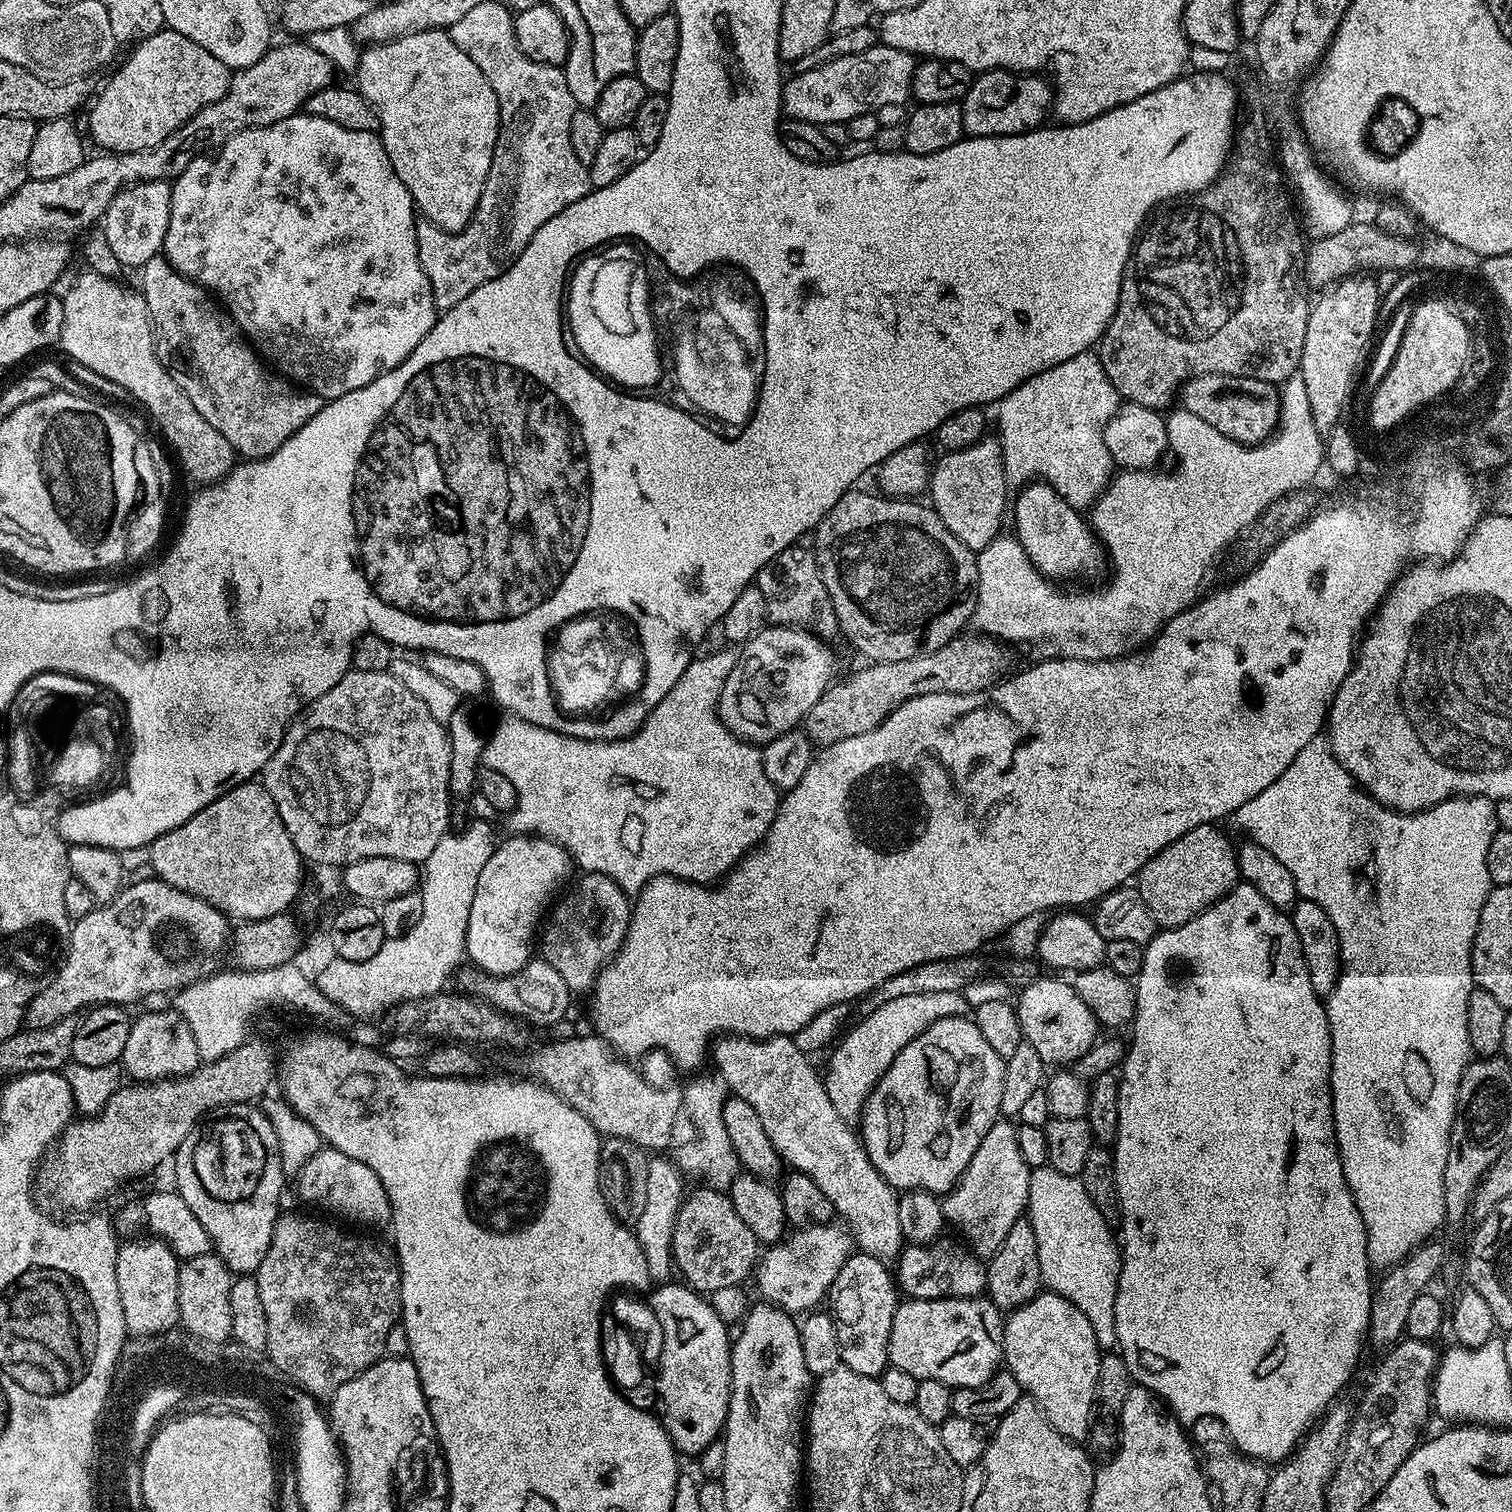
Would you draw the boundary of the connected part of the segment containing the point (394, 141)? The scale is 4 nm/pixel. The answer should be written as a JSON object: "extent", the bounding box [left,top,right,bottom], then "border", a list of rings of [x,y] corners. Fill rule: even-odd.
{"extent":[354,28,500,232],"border":[[[431,28],[365,47],[356,63],[354,79],[355,87],[376,111],[378,135],[394,166],[394,174],[410,190],[419,215],[444,232],[463,232],[478,206],[478,198],[482,198],[492,151],[500,137],[498,94],[486,82],[486,74],[454,46],[447,31]]]}

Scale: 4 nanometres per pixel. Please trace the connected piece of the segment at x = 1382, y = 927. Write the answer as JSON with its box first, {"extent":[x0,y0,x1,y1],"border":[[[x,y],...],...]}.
{"extent":[1234,738,1498,1270],"border":[[[1317,738],[1310,741],[1306,746],[1302,746],[1298,758],[1294,758],[1294,762],[1290,762],[1290,766],[1286,766],[1286,770],[1282,770],[1282,774],[1278,774],[1278,778],[1274,778],[1274,782],[1270,782],[1270,786],[1266,786],[1266,790],[1262,790],[1262,794],[1254,794],[1254,798],[1250,798],[1250,802],[1246,802],[1246,806],[1239,808],[1234,813],[1235,820],[1237,826],[1248,835],[1245,837],[1251,843],[1258,846],[1266,846],[1266,850],[1270,850],[1270,854],[1274,854],[1274,858],[1278,858],[1278,862],[1282,862],[1282,866],[1286,866],[1286,870],[1290,870],[1290,874],[1294,878],[1297,897],[1309,900],[1310,902],[1318,902],[1318,906],[1322,906],[1322,910],[1326,910],[1326,914],[1330,914],[1330,922],[1334,922],[1334,930],[1338,930],[1340,977],[1336,983],[1335,990],[1326,998],[1328,1025],[1330,1026],[1330,1038],[1332,1039],[1332,1113],[1334,1114],[1334,1130],[1336,1131],[1336,1150],[1340,1154],[1342,1174],[1350,1186],[1352,1197],[1358,1206],[1358,1214],[1362,1214],[1362,1222],[1368,1231],[1366,1234],[1368,1263],[1377,1269],[1380,1267],[1380,1270],[1393,1268],[1395,1264],[1403,1262],[1410,1253],[1415,1252],[1429,1238],[1435,1237],[1432,1235],[1439,1230],[1440,1223],[1445,1223],[1446,1220],[1444,1215],[1444,1167],[1446,1166],[1446,1154],[1448,1153],[1448,1135],[1456,1117],[1458,1086],[1462,1082],[1462,1074],[1467,1070],[1470,1057],[1473,1055],[1472,1047],[1470,1046],[1470,1034],[1468,1033],[1468,1003],[1470,1002],[1470,994],[1474,987],[1472,978],[1472,943],[1478,930],[1478,918],[1482,914],[1482,906],[1486,902],[1489,892],[1494,887],[1490,878],[1490,870],[1486,870],[1486,850],[1490,850],[1490,838],[1498,831],[1496,804],[1484,796],[1453,796],[1451,800],[1444,800],[1440,804],[1424,808],[1421,812],[1397,812],[1394,808],[1388,808],[1385,804],[1378,803],[1367,790],[1361,788],[1357,784],[1356,779],[1336,760],[1331,747],[1323,739]]]}

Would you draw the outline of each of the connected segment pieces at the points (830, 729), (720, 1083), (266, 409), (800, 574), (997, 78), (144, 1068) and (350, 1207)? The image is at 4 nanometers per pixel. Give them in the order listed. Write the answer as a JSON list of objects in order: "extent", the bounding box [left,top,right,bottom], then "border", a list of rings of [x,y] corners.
[{"extent":[804,634,1006,747],"border":[[[961,634],[952,639],[938,651],[928,655],[915,656],[897,662],[869,663],[864,668],[850,675],[846,680],[839,680],[829,685],[819,702],[815,703],[808,712],[804,722],[808,739],[815,747],[828,747],[834,742],[844,741],[846,738],[857,737],[859,734],[869,733],[884,721],[890,713],[910,698],[920,697],[922,694],[970,694],[983,692],[992,687],[1003,675],[1006,664],[1005,647],[993,637],[983,634]]]},{"extent":[674,1074,741,1190],"border":[[[711,1074],[705,1080],[692,1080],[682,1088],[682,1104],[686,1116],[696,1127],[696,1137],[688,1140],[674,1155],[674,1163],[685,1177],[693,1176],[707,1187],[727,1190],[741,1171],[740,1159],[734,1146],[730,1146],[730,1134],[726,1134],[726,1122],[722,1122],[724,1103],[730,1099],[728,1083],[719,1074]]]},{"extent":[139,255,322,460],"border":[[[163,255],[150,258],[139,273],[142,295],[148,307],[148,317],[152,319],[152,337],[156,339],[156,353],[164,369],[178,382],[178,386],[194,402],[194,410],[230,442],[233,453],[249,460],[263,460],[274,454],[278,446],[285,444],[295,432],[302,430],[314,414],[322,407],[319,396],[301,390],[283,375],[277,374],[261,357],[255,347],[246,339],[240,327],[213,297],[207,288],[201,288],[190,278],[186,278]]]},{"extent":[754,542,838,638],"border":[[[800,542],[794,543],[766,562],[755,578],[754,587],[762,590],[762,598],[766,598],[766,614],[773,625],[807,626],[817,636],[829,638],[838,632],[836,615],[822,582],[820,568],[816,565],[815,551],[802,545]]]},{"extent":[960,68,1054,136],"border":[[[995,68],[992,72],[981,72],[973,79],[968,92],[960,104],[962,122],[968,136],[1021,136],[1033,128],[1039,128],[1050,116],[1054,104],[1054,89],[1047,79],[1040,74],[1010,72],[1006,68]]]},{"extent":[119,1012,202,1082],"border":[[[144,1012],[133,1019],[130,1026],[130,1038],[126,1038],[126,1050],[122,1050],[119,1063],[124,1064],[123,1071],[129,1072],[136,1082],[155,1082],[169,1078],[189,1076],[202,1061],[198,1054],[198,1042],[194,1042],[194,1030],[182,1018],[179,1012]]]},{"extent":[295,1147,392,1225],"border":[[[321,1147],[320,1152],[302,1166],[295,1180],[296,1188],[306,1203],[337,1212],[356,1224],[387,1225],[392,1219],[392,1207],[378,1174],[374,1174],[370,1166],[358,1162],[358,1158],[350,1158],[350,1154],[342,1154],[336,1148]]]}]

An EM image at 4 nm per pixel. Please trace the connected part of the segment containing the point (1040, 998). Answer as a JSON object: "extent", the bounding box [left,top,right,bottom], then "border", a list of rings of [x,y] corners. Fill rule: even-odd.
{"extent":[1015,975,1098,1066],"border":[[[1041,975],[1019,989],[1020,1000],[1015,1001],[1018,1022],[1022,1026],[1025,1041],[1038,1050],[1045,1065],[1070,1066],[1082,1054],[1091,1050],[1098,1039],[1098,1025],[1090,1006],[1078,998],[1075,987],[1064,980],[1051,980]]]}

